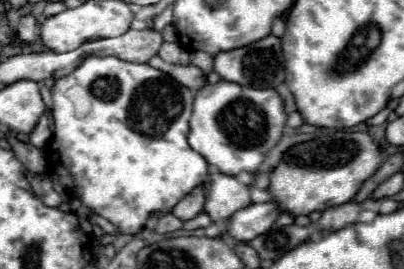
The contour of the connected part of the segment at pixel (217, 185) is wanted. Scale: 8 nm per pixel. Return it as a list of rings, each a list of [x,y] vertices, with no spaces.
[[[223,173],[211,175],[205,213],[213,221],[227,221],[233,213],[237,213],[239,209],[245,209],[247,205],[251,205],[251,193],[247,185],[239,183],[231,175],[223,175]]]

